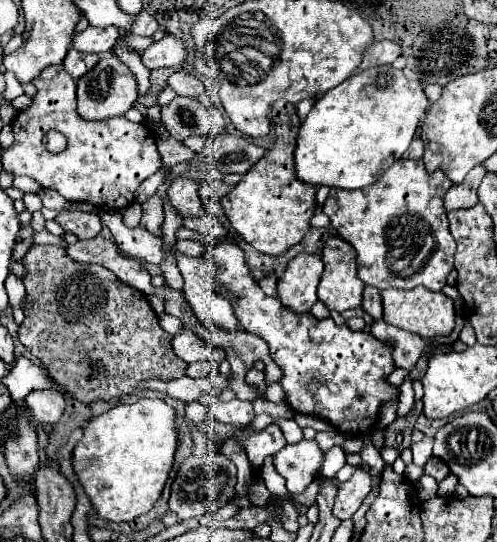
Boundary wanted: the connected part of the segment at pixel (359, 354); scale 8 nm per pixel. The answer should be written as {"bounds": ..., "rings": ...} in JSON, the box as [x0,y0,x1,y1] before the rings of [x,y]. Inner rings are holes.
{"bounds":[204,241,398,435],"rings":[[[230,241],[216,243],[206,251],[204,259],[212,261],[216,265],[218,281],[224,283],[226,289],[230,289],[230,293],[240,299],[238,307],[236,307],[236,319],[240,321],[242,329],[264,337],[264,341],[270,345],[270,357],[276,361],[276,365],[280,369],[284,369],[284,377],[282,377],[280,385],[286,393],[286,401],[290,403],[290,407],[298,413],[322,417],[324,421],[332,423],[342,433],[364,435],[364,433],[372,431],[382,403],[392,399],[398,393],[396,387],[388,387],[384,383],[384,377],[394,371],[390,345],[378,341],[368,331],[352,331],[348,325],[338,327],[330,317],[328,319],[316,319],[312,313],[290,311],[280,303],[280,299],[264,295],[262,289],[254,283],[250,269],[246,267],[244,251],[236,243],[230,243]]]}

